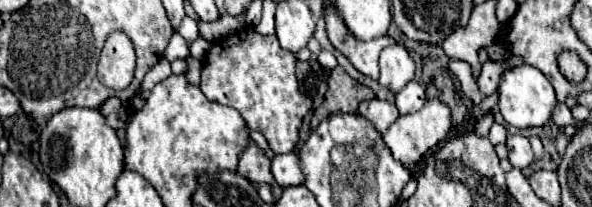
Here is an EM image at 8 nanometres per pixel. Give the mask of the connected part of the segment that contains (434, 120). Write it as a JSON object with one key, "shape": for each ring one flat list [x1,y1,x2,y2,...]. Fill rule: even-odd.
{"shape":[[432,99,432,101,426,101,426,105,412,113,412,115,404,115,404,117,398,117,390,127,388,131,382,135,384,139,384,145,390,149,392,157,402,163,404,167,414,167,428,151,432,151,434,147,438,147,448,135,450,135,450,119,452,119,452,113,450,113,450,107,440,103,438,99]]}

